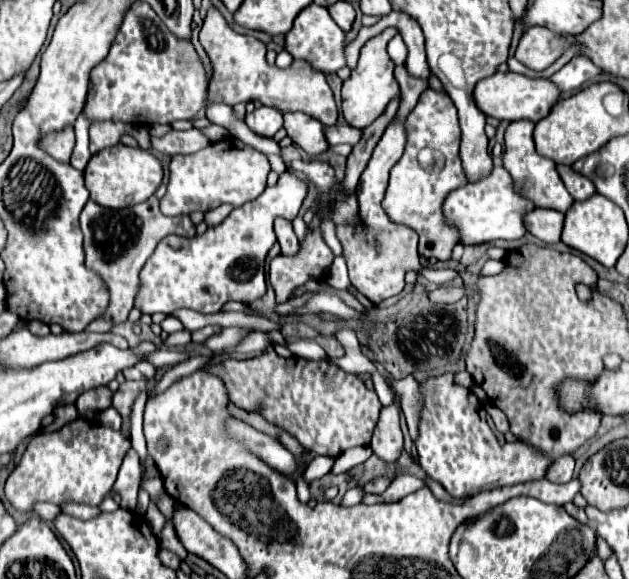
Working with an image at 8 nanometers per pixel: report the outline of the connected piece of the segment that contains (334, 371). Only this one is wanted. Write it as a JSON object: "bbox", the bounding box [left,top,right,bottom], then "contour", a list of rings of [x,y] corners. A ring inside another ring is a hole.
{"bbox":[202,348,382,482],"contour":[[[274,348],[250,360],[228,358],[218,364],[208,364],[202,370],[224,382],[230,400],[238,408],[258,412],[270,424],[290,432],[304,446],[304,452],[296,458],[296,470],[286,474],[290,482],[296,482],[316,456],[334,458],[348,448],[368,446],[382,408],[376,392],[368,390],[356,374],[348,374],[328,360],[306,360],[298,356],[286,360]]]}

